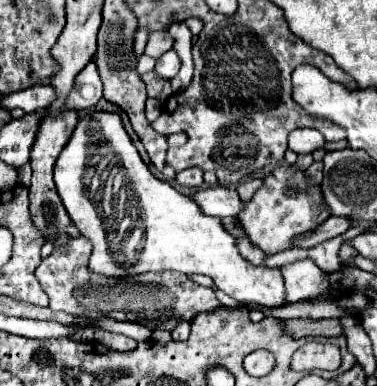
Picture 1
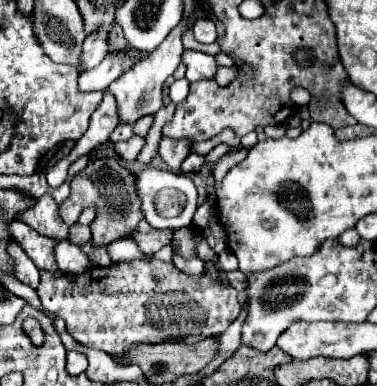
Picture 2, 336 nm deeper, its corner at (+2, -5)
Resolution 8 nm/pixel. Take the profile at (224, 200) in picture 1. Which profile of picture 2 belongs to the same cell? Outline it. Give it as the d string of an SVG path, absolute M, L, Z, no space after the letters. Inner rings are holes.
M144 169L138 175L138 193L142 195L142 211L146 213L146 221L156 229L180 229L192 225L192 215L196 211L198 193L190 177L172 173L172 171L160 171L160 169ZM164 189L176 189L186 195L186 205L176 217L162 217L156 209L156 195Z

